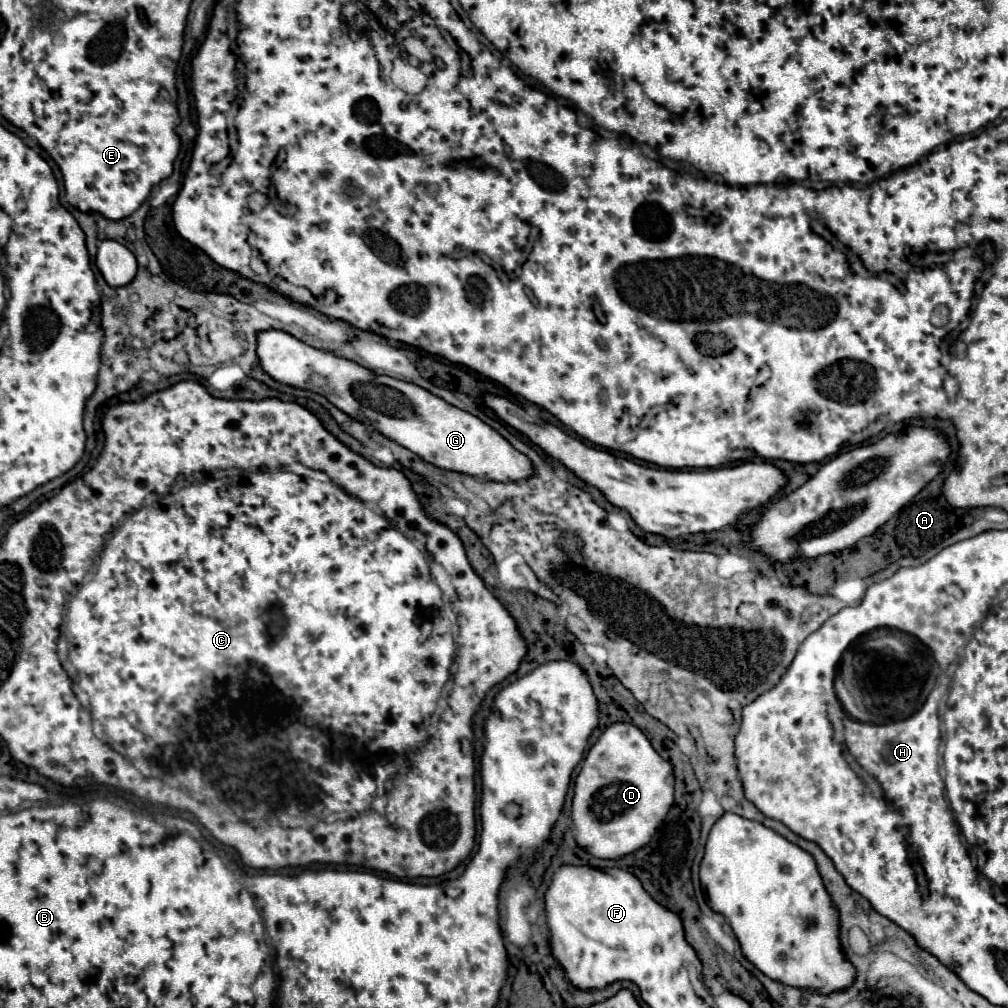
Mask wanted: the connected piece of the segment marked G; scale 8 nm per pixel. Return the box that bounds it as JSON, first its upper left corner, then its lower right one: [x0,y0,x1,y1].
[258,330,532,482]

